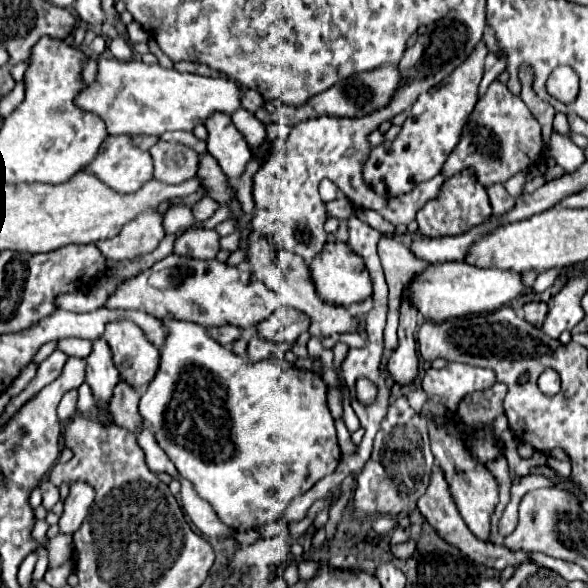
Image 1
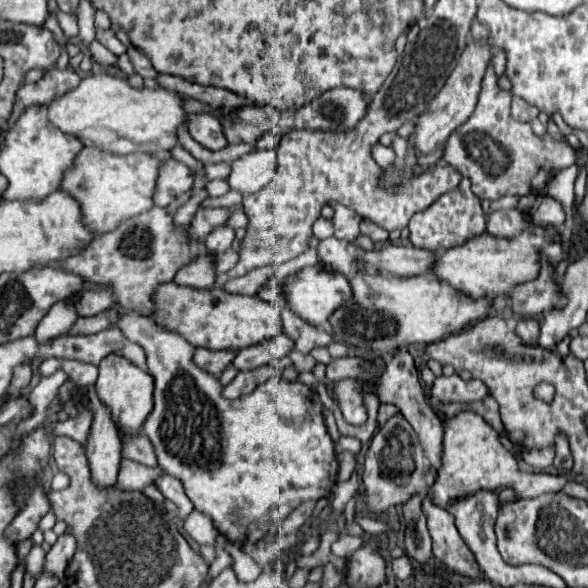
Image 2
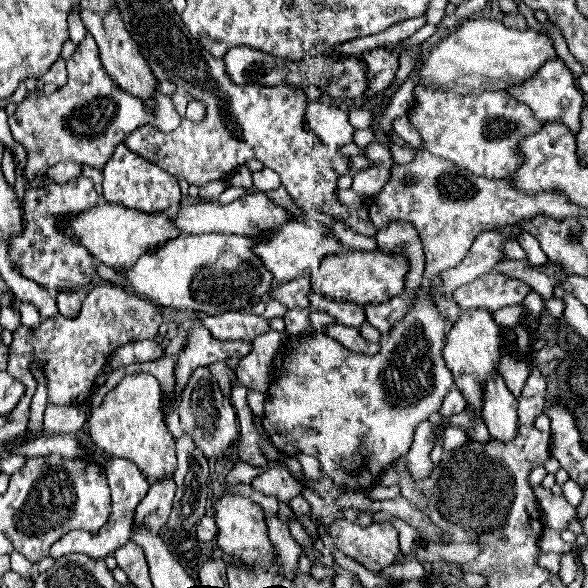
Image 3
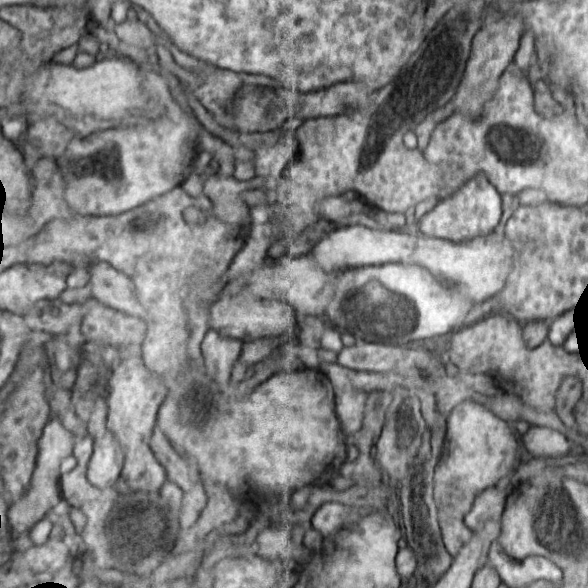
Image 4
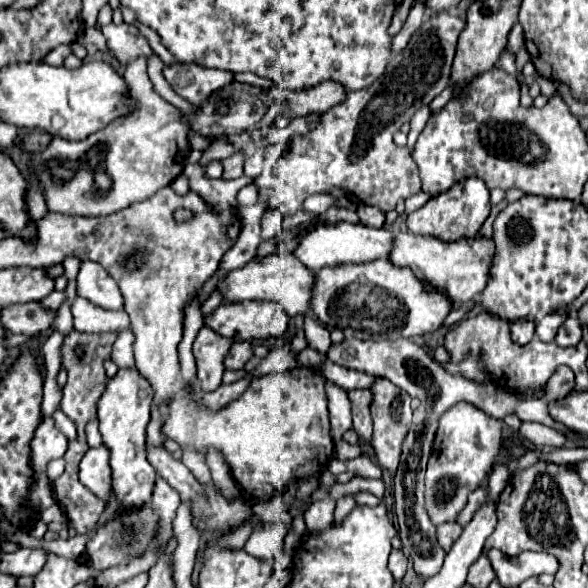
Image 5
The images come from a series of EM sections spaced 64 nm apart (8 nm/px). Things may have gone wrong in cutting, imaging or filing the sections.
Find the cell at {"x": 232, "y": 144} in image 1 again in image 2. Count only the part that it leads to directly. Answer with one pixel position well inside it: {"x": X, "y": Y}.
{"x": 208, "y": 130}

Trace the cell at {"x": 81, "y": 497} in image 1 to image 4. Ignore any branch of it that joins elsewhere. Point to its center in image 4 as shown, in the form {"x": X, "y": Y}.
{"x": 43, "y": 558}

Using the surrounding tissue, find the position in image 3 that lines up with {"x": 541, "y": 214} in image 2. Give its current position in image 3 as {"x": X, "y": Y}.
{"x": 45, "y": 182}

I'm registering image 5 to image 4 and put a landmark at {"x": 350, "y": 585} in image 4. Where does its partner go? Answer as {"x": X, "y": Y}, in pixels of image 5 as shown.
{"x": 344, "y": 583}

